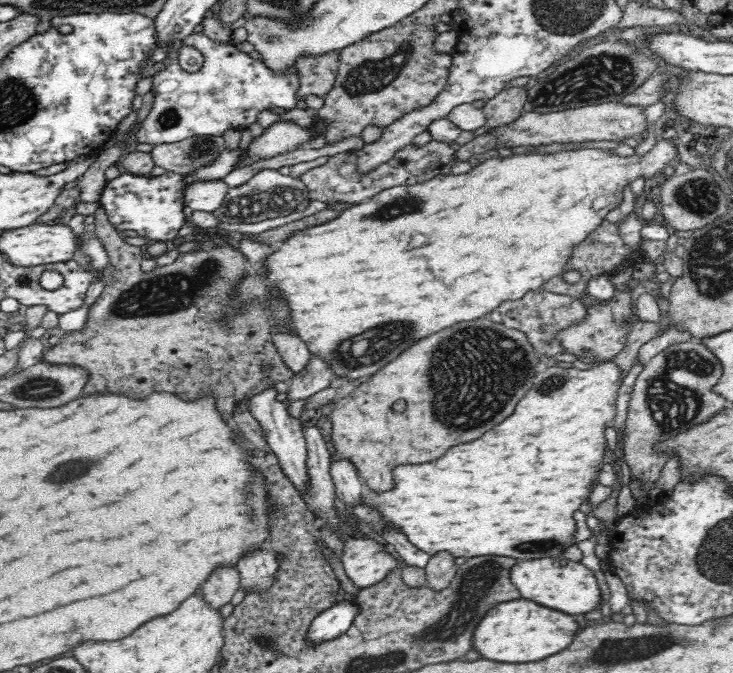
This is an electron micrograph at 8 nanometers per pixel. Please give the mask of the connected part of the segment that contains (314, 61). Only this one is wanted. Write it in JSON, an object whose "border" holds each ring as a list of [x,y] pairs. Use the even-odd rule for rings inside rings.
{"border":[[[332,51],[325,55],[306,55],[295,64],[300,79],[296,102],[308,94],[323,97],[335,83],[340,66],[340,52]]]}

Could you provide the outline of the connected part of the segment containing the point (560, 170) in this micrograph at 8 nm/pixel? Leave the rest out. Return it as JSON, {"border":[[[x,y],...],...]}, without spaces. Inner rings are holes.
{"border":[[[666,138],[658,140],[653,149],[641,157],[638,157],[635,152],[632,156],[618,156],[613,154],[613,150],[604,149],[577,149],[549,155],[525,153],[525,149],[523,152],[513,150],[502,152],[500,157],[488,159],[464,174],[448,174],[448,176],[438,174],[432,180],[420,184],[393,186],[381,190],[367,201],[343,207],[338,218],[318,224],[318,226],[297,230],[286,240],[275,245],[277,249],[272,251],[268,260],[264,262],[266,272],[264,274],[246,274],[244,280],[238,284],[236,306],[238,308],[242,304],[246,306],[256,298],[264,304],[270,290],[280,292],[280,296],[286,300],[288,308],[292,310],[290,326],[298,334],[298,338],[306,342],[310,354],[324,360],[330,370],[334,372],[334,377],[358,380],[362,376],[368,376],[368,374],[374,374],[376,370],[380,370],[384,364],[388,364],[398,354],[402,354],[408,346],[412,346],[414,340],[422,340],[422,338],[426,338],[434,332],[440,332],[440,330],[444,330],[456,322],[462,322],[462,320],[476,320],[476,318],[496,310],[502,302],[520,300],[530,291],[541,290],[544,283],[564,272],[566,263],[573,254],[572,246],[582,242],[592,230],[595,231],[603,222],[604,216],[622,202],[622,190],[626,185],[630,185],[639,176],[644,180],[650,177],[652,177],[650,180],[656,180],[655,174],[663,171],[666,164],[673,164],[675,157],[676,147],[671,139]],[[606,198],[614,198],[612,204],[604,204]]]}

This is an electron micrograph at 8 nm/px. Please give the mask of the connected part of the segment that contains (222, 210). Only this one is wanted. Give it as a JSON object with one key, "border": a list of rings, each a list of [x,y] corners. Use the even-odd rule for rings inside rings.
{"border":[[[263,169],[244,184],[230,187],[222,204],[211,212],[211,215],[219,222],[228,222],[228,224],[256,224],[268,218],[302,212],[306,210],[310,201],[308,189],[300,178],[294,178],[290,174],[282,175],[276,169]]]}

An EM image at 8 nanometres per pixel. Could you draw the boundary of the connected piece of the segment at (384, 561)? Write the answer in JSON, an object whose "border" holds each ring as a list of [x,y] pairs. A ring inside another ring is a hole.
{"border":[[[349,536],[341,551],[341,561],[346,576],[360,589],[384,580],[398,566],[398,560],[377,541]]]}

